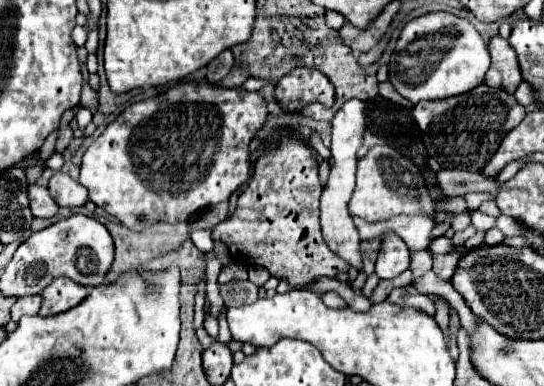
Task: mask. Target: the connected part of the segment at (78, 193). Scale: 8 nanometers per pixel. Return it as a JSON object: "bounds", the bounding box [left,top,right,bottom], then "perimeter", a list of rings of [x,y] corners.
{"bounds":[48,172,88,208],"perimeter":[[[56,172],[50,178],[48,192],[56,200],[56,204],[62,208],[78,208],[78,206],[84,206],[88,200],[88,190],[64,172]]]}

